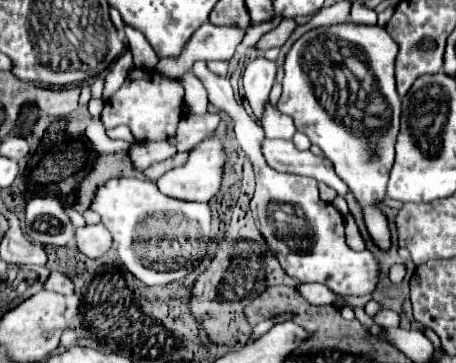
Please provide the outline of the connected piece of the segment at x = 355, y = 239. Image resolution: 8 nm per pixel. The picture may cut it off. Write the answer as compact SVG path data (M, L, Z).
M346 215L344 221L346 221L346 243L348 243L352 249L356 249L356 251L364 249L364 239L362 239L360 233L358 233L358 227L356 227L356 223L354 223L354 217L352 217L352 215Z

